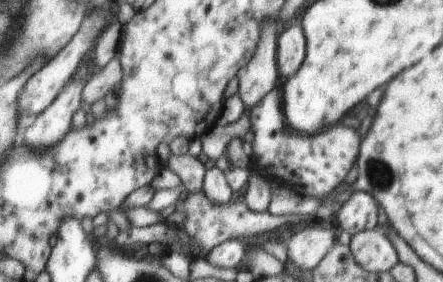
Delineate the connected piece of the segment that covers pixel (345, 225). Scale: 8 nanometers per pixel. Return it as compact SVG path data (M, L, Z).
M353 189L349 199L343 203L339 212L333 215L331 222L339 225L350 235L361 228L377 227L379 223L377 202L368 193Z

